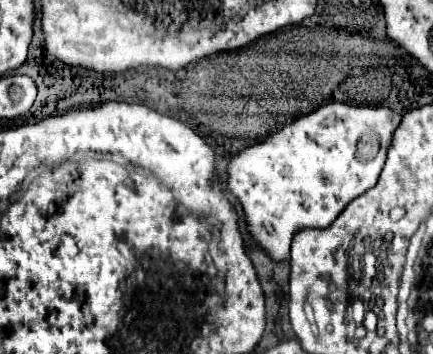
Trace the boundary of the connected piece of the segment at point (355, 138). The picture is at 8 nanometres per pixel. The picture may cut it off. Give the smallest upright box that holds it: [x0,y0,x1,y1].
[225,103,401,261]

